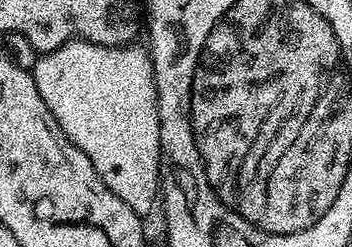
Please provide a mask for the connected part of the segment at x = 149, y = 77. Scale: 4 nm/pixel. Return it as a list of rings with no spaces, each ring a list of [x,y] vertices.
[[[71,39],[65,45],[61,45],[56,51],[40,54],[33,74],[37,85],[37,93],[41,93],[41,101],[45,101],[45,105],[49,105],[49,113],[53,113],[53,117],[57,121],[57,125],[61,125],[65,137],[69,141],[73,141],[73,145],[77,145],[77,149],[81,149],[81,153],[85,153],[85,157],[89,157],[89,161],[93,161],[93,169],[97,169],[101,181],[105,181],[108,189],[113,193],[117,193],[117,197],[121,197],[121,201],[125,201],[125,205],[129,205],[129,209],[133,209],[141,217],[147,217],[147,214],[154,207],[156,210],[157,204],[161,199],[161,180],[159,178],[161,125],[159,124],[159,98],[155,88],[155,70],[151,64],[150,54],[144,48],[142,51],[139,45],[106,47],[105,45],[91,43],[88,39]]]

